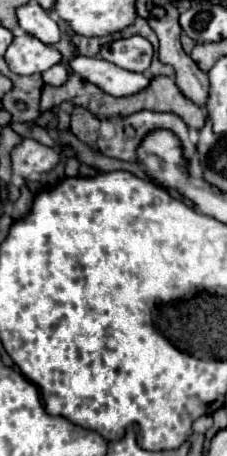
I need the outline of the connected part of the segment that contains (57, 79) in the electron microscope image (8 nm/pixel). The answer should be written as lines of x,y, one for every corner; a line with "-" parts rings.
55,64
55,66
51,66
47,72
43,72
41,76
43,76
43,82
45,82
45,84
63,86
63,84
67,82
67,68
61,66
61,64

